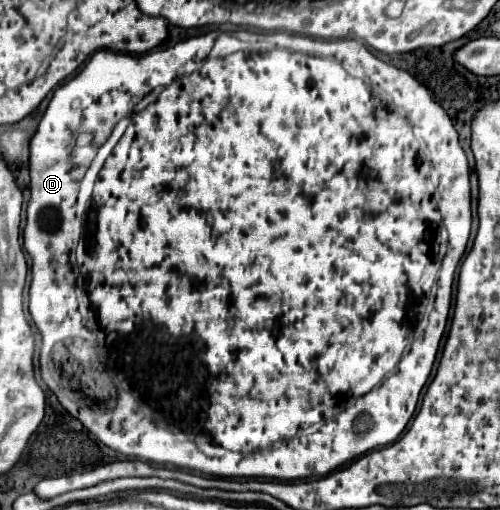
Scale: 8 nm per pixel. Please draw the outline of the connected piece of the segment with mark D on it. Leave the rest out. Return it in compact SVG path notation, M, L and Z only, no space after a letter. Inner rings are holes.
M236 25L235 31L219 30L211 51L210 47L212 47L212 33L190 37L186 41L176 43L174 47L156 49L156 51L148 51L142 55L116 53L116 51L106 51L106 49L96 51L76 77L72 77L68 83L64 83L62 87L54 91L54 97L50 99L50 105L46 113L42 115L38 131L30 141L30 177L32 177L30 193L32 195L28 201L28 223L24 227L24 249L34 261L34 285L30 283L28 309L30 309L30 317L38 333L42 335L42 351L40 351L42 379L56 393L58 401L64 405L64 409L72 417L80 419L82 425L90 433L94 433L104 445L108 445L110 449L122 455L128 455L140 461L150 461L156 465L174 465L174 467L204 473L204 453L198 447L220 445L222 449L244 453L246 459L238 463L236 469L228 469L228 467L220 469L220 471L236 471L236 473L216 473L214 477L252 477L254 475L254 477L264 477L264 479L278 479L278 481L324 477L332 473L334 469L354 461L356 457L362 457L364 453L376 447L394 443L416 411L420 391L432 373L436 353L440 347L440 339L446 327L450 299L452 299L454 273L464 255L466 241L470 236L472 216L468 159L460 147L458 133L452 125L452 119L432 99L428 89L422 87L418 79L408 71L390 66L387 62L378 59L374 54L382 51L368 47L360 39L352 39L352 37L318 39L314 35L288 33L288 31L264 31L256 27ZM86 131L92 133L92 141L84 147L78 147L76 141L80 133L86 133ZM91 202L92 231L88 231L84 239L80 239L80 247L84 247L84 251L96 251L96 255L84 255L84 259L76 263L82 275L82 283L78 291L78 279L70 275L72 267L68 259L72 245L74 245L74 231L72 231L72 223L76 219L74 207L78 206L78 209L84 213L86 209L89 209ZM433 297L436 297L436 303L434 303L434 311L430 313L430 325L424 331L422 339L412 341L414 329L420 323L428 301ZM90 335L98 337L100 341L98 345L108 347L108 367L116 369L114 383L118 389L118 397L116 397L116 407L108 411L106 409L96 411L92 407L82 407L78 401L74 401L74 397L66 393L60 379L56 379L56 365L52 361L54 345L64 339L74 339L74 337L84 339Z

